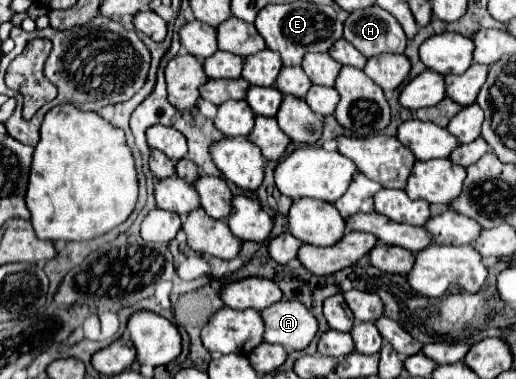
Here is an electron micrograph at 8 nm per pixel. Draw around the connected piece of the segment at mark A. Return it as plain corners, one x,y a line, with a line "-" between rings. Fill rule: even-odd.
281,300
261,312
265,322
265,342
281,344
289,352
305,350
317,334
315,316
295,300

